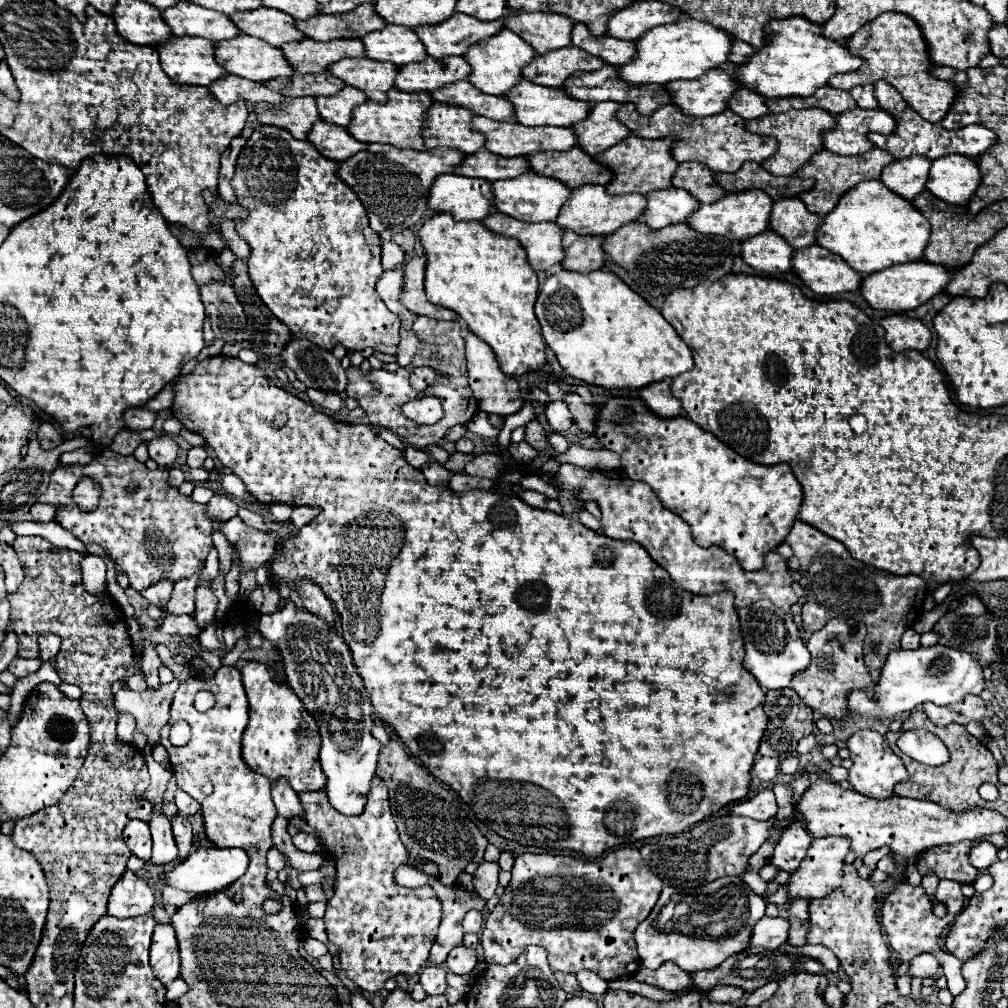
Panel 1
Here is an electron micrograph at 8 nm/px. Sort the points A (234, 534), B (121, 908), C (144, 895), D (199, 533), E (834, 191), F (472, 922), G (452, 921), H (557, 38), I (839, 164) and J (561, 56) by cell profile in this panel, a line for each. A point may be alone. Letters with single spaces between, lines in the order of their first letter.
A
B C
D
E I
F
G
H
J

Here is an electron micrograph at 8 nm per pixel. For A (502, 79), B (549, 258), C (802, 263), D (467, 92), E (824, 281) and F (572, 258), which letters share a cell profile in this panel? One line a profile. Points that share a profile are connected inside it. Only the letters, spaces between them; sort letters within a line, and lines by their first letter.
A
B
C E
D
F

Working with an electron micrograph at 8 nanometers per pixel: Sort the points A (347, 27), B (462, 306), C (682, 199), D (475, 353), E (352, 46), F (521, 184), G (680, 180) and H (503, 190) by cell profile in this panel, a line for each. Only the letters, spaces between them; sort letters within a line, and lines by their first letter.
A
B
C
D
E
F H
G

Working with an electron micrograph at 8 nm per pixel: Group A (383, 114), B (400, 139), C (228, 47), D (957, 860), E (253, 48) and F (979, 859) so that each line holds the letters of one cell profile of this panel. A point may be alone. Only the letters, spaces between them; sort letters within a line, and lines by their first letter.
A B
C E
D
F

